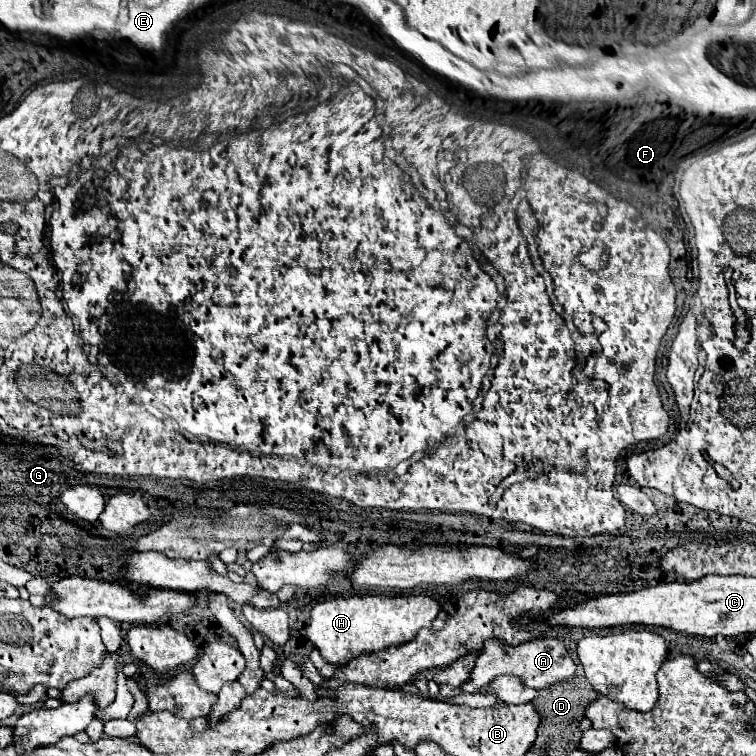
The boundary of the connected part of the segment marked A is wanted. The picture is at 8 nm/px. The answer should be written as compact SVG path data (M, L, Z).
M536 638L518 646L504 646L496 640L488 640L486 648L482 650L482 656L478 656L474 670L470 672L470 678L460 686L462 694L482 694L486 686L500 674L510 674L522 680L524 686L540 690L550 684L556 684L560 680L570 680L576 672L576 664L566 652L564 644L556 638Z

